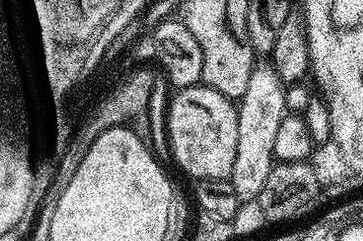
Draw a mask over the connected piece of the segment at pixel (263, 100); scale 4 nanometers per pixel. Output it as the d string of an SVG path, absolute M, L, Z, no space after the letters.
M270 65L256 66L249 77L249 89L237 100L239 116L237 117L237 158L233 160L231 184L241 201L258 200L265 180L275 168L276 158L273 153L273 141L277 129L287 116L285 85L275 75Z

